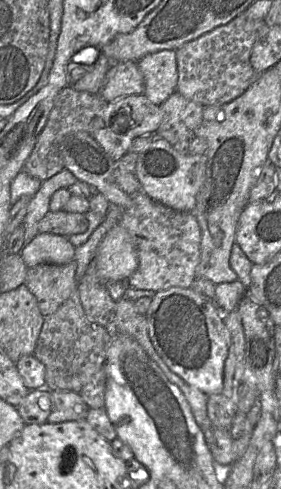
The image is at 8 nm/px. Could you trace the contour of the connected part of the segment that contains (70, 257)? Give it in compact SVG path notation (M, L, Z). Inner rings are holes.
M38 233L23 246L20 256L28 268L44 263L63 265L74 260L75 249L66 236Z

